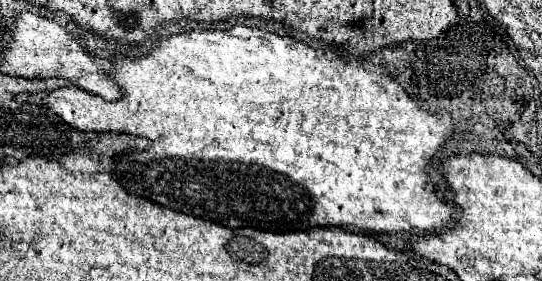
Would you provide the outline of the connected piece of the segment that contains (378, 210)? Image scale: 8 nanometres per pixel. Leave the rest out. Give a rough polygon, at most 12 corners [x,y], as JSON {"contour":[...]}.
{"contour":[[234,25],[112,53],[128,193],[224,227],[440,231],[382,67]]}

